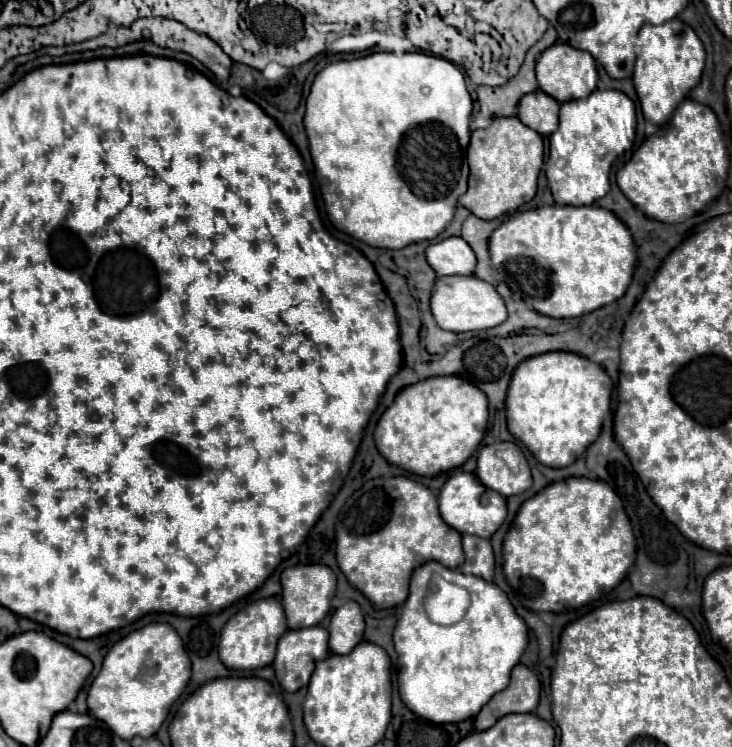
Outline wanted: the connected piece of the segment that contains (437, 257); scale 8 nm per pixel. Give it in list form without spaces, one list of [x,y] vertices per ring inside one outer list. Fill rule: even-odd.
[[[449,237],[433,243],[425,251],[427,263],[439,275],[473,275],[475,253],[461,237]]]

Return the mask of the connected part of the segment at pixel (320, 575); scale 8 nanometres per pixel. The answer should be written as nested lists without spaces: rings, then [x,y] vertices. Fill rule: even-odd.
[[[295,565],[285,569],[281,573],[281,587],[283,587],[281,603],[287,615],[289,629],[319,625],[329,613],[331,599],[335,595],[335,585],[337,585],[335,573],[327,565]]]

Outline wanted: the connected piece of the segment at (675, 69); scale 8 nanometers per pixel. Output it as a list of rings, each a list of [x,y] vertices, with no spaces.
[[[671,19],[663,25],[643,25],[635,39],[635,55],[637,61],[633,63],[630,78],[639,97],[643,117],[661,127],[671,119],[675,107],[687,97],[687,93],[699,83],[705,65],[703,45],[689,25],[679,19]]]

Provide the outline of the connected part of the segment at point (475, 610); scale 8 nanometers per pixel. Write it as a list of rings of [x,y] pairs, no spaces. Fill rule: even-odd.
[[[429,561],[415,569],[409,599],[393,631],[395,651],[399,655],[397,683],[401,701],[415,715],[431,723],[461,723],[475,717],[497,691],[507,687],[511,669],[519,663],[527,641],[529,629],[525,621],[515,613],[507,595],[497,585]],[[433,575],[469,591],[471,605],[459,623],[437,625],[427,617],[425,597],[429,595],[429,579]]]

